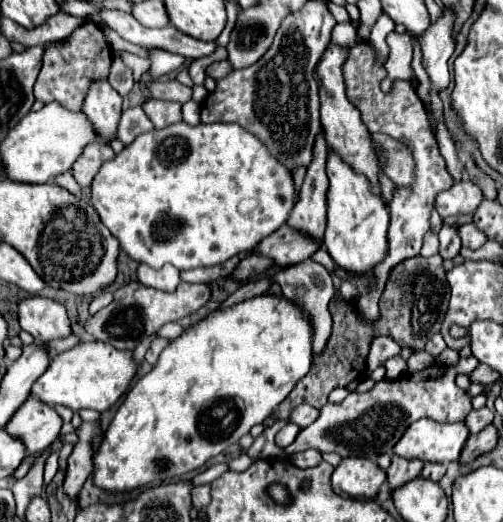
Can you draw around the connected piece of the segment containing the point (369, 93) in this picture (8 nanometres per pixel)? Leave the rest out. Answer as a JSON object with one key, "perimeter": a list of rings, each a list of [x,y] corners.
{"perimeter":[[[357,43],[351,47],[351,53],[343,65],[343,75],[345,75],[345,85],[347,85],[347,97],[361,111],[361,117],[363,117],[367,129],[371,133],[385,133],[385,135],[409,145],[413,149],[413,157],[415,157],[415,185],[409,189],[397,187],[397,193],[395,193],[393,201],[389,203],[391,223],[389,223],[389,231],[387,231],[385,259],[373,267],[371,275],[353,275],[353,273],[345,271],[343,267],[335,267],[335,271],[333,271],[341,281],[349,281],[357,287],[359,309],[363,311],[363,317],[367,321],[375,321],[377,313],[379,313],[377,301],[383,293],[383,285],[387,281],[389,269],[393,269],[393,265],[397,265],[399,261],[419,255],[423,237],[429,231],[429,215],[431,215],[433,201],[441,191],[449,189],[453,185],[453,181],[451,181],[451,175],[447,173],[445,159],[439,153],[437,141],[431,133],[423,101],[417,97],[417,93],[409,81],[395,79],[391,93],[383,93],[379,89],[379,83],[387,77],[387,71],[381,65],[375,65],[375,51],[369,43]]]}

